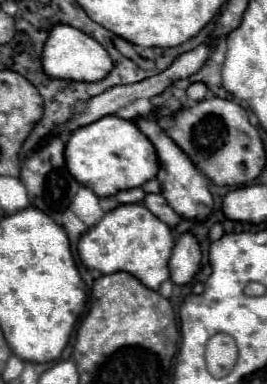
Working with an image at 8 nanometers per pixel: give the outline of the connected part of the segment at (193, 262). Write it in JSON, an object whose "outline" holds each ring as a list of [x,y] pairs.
{"outline":[[[190,231],[180,235],[170,257],[170,279],[176,285],[190,283],[200,267],[200,259],[202,259],[202,253],[200,253],[198,239]]]}

